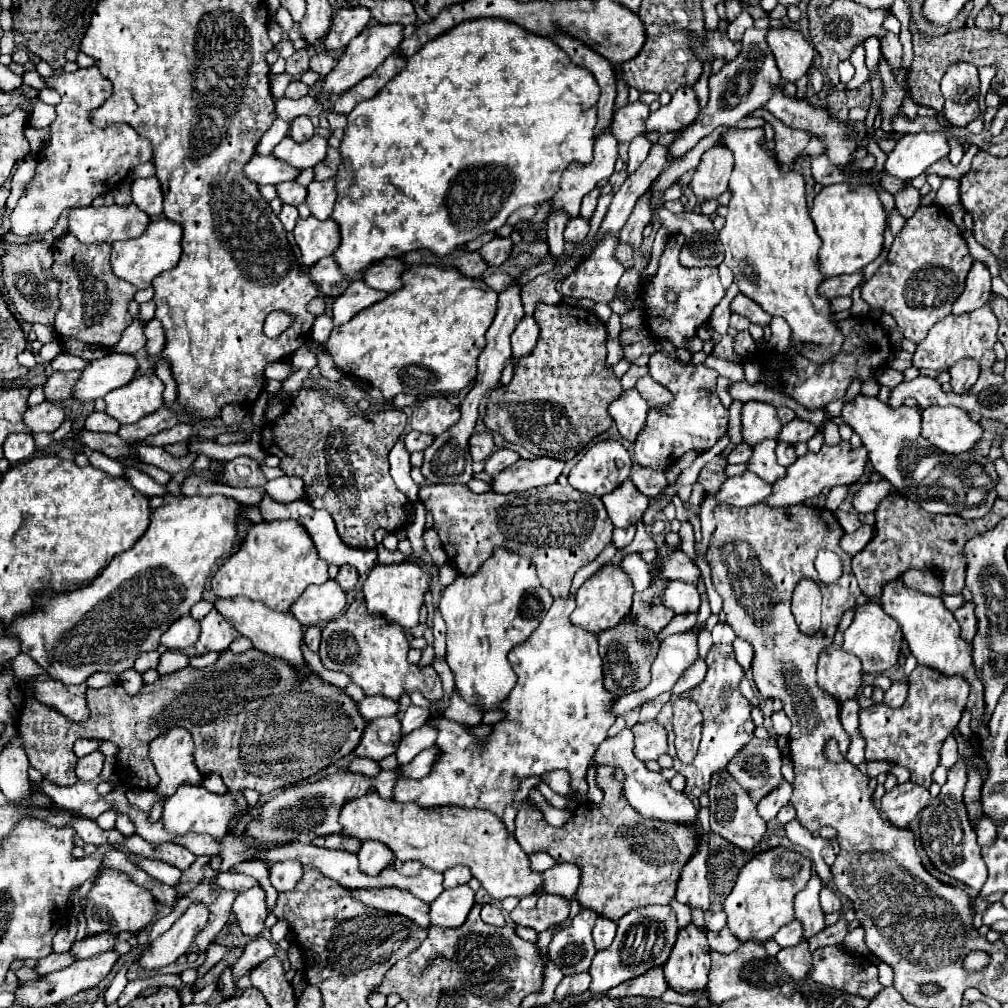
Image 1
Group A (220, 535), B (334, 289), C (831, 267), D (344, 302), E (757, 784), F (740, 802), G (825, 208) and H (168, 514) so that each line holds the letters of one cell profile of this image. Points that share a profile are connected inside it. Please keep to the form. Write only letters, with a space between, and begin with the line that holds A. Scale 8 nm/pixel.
A H
B
C G
D
E
F

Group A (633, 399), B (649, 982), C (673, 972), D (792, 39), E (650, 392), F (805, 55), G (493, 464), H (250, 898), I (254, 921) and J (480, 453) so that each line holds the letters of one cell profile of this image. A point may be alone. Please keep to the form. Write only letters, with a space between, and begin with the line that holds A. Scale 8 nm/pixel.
A
B
C
D F
E
G
H I
J

